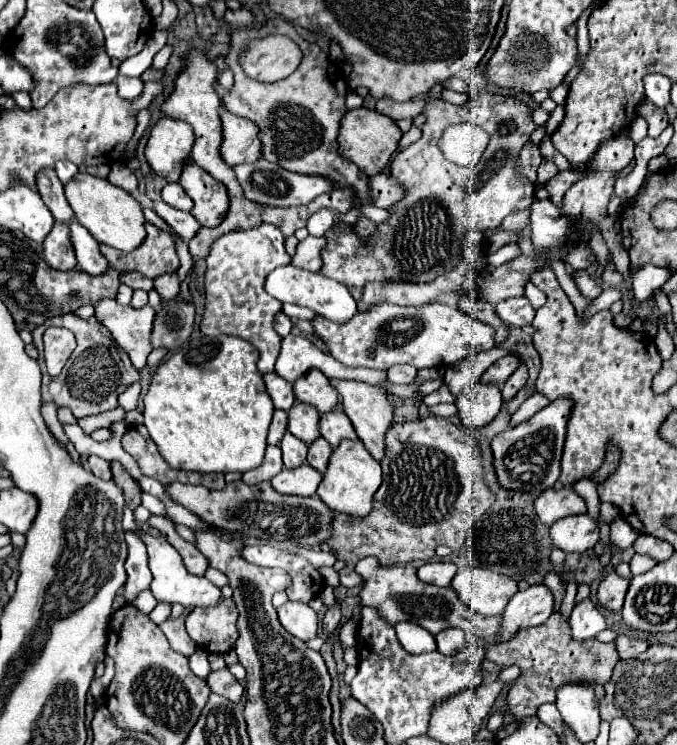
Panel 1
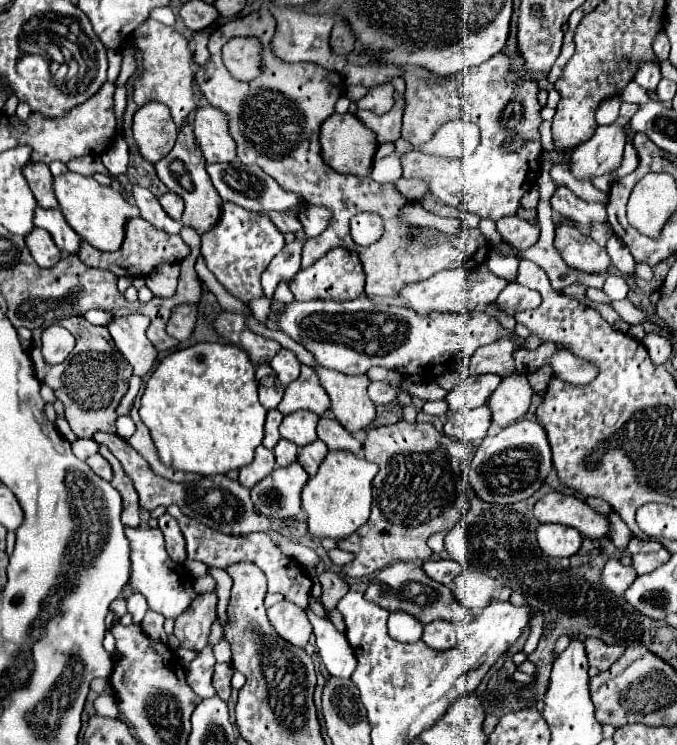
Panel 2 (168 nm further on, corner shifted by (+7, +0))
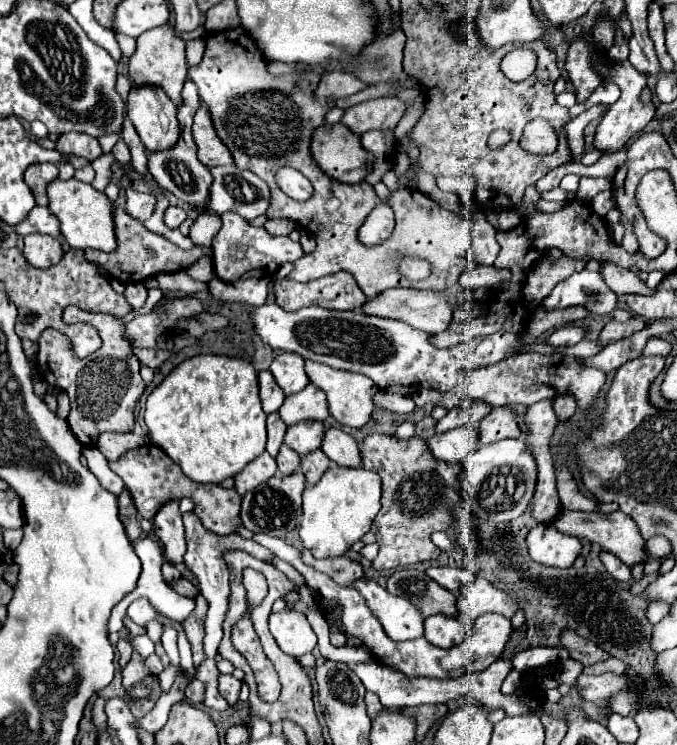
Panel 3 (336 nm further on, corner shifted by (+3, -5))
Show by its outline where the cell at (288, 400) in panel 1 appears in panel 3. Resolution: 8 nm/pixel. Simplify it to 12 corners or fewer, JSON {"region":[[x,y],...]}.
{"region":[[258,372],[266,414],[278,412],[284,392],[272,372]]}

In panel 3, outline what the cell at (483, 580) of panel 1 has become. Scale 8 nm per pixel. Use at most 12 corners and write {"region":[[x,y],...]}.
{"region":[[486,578],[460,588],[458,614],[476,620],[486,612],[512,618],[508,592]]}

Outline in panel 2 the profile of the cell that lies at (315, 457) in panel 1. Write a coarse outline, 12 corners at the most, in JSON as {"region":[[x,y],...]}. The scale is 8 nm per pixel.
{"region":[[318,441],[298,451],[298,463],[310,477],[328,453]]}

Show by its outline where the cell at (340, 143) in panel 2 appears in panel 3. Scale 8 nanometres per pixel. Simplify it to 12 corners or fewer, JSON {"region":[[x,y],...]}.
{"region":[[342,122],[324,124],[310,148],[322,172],[358,184],[370,152]]}

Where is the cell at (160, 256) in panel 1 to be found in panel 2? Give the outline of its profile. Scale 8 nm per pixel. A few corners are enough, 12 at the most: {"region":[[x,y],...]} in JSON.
{"region":[[142,217],[128,219],[116,253],[86,243],[80,259],[120,277],[180,263],[190,247]]}

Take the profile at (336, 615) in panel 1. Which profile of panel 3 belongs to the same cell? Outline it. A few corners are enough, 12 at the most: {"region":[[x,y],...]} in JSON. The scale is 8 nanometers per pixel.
{"region":[[302,550],[304,562],[328,574],[340,586],[354,586],[364,576],[350,558],[316,560]]}

